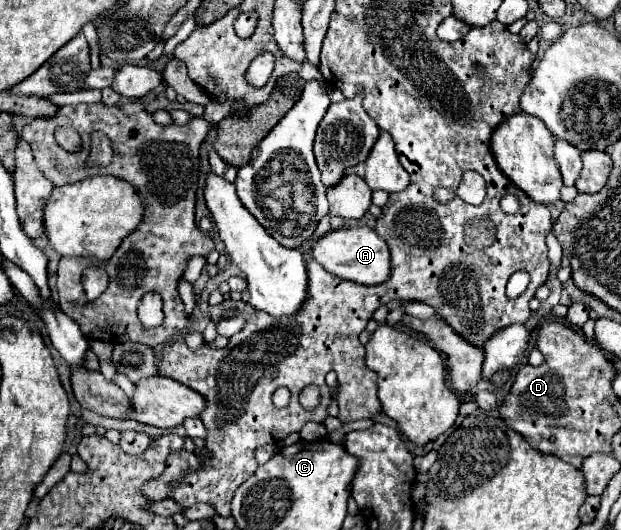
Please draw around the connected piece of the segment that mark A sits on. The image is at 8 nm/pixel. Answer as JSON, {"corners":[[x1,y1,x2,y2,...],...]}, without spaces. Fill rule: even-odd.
{"corners":[[342,227,320,237,312,247,312,257,332,275,362,285,380,285,390,275,390,251,386,241,370,227]]}

